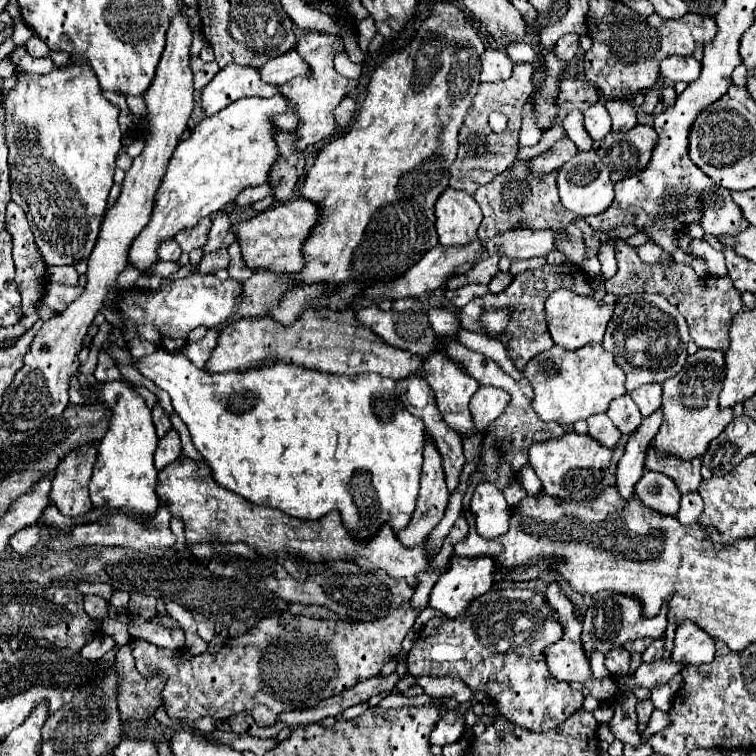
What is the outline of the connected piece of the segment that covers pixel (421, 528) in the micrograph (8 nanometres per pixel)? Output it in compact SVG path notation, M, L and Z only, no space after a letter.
M425 440L423 456L425 460L421 474L421 490L417 496L415 514L409 526L403 532L397 532L397 540L407 548L413 548L427 540L429 532L443 518L449 502L449 492L443 480L443 460L439 460L439 454L435 452L435 444L431 444L431 440Z

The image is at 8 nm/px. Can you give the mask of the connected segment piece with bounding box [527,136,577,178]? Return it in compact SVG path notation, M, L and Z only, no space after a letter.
M565 136L565 138L557 140L547 152L543 152L543 154L531 158L531 160L527 162L527 170L529 170L531 174L535 174L537 178L543 178L543 176L547 176L547 174L551 174L551 172L561 170L561 166L563 166L565 162L569 162L575 154L577 154L575 144Z

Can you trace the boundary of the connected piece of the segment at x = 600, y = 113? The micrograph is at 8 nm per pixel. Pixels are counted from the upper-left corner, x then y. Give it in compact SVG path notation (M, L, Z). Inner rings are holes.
M597 102L585 110L585 130L593 140L603 140L611 132L611 116L605 110L605 104Z

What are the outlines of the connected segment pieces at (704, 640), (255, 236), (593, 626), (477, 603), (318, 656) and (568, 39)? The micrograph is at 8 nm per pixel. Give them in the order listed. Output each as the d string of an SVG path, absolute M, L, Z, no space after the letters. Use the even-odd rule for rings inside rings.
M685 620L675 632L675 648L673 660L685 664L707 664L713 660L715 654L715 640L699 628L695 622Z
M295 196L287 202L271 206L265 212L259 212L251 220L231 226L231 232L237 236L237 242L241 246L241 258L245 268L253 272L269 270L275 274L299 272L299 268L303 268L303 256L299 256L299 248L303 246L303 236L307 236L311 224L315 224L315 216L319 216L319 210L315 210L309 200Z
M597 592L595 596L591 596L591 604L587 606L587 612L585 612L583 634L581 634L585 652L587 652L587 656L591 656L593 650L599 650L605 654L615 644L623 646L625 642L645 638L645 636L661 638L665 632L665 626L667 626L667 614L669 614L667 602L663 604L663 610L657 616L647 618L647 616L643 616L643 604L639 598L619 594L619 592Z
M507 588L491 590L483 594L481 598L475 598L469 604L469 608L453 620L431 618L421 630L419 638L415 640L415 646L409 650L409 656L407 656L409 674L413 676L423 676L423 674L461 676L467 682L467 686L473 688L475 692L477 690L487 692L493 704L497 706L499 714L505 716L511 724L527 728L531 732L545 732L545 730L557 728L583 704L583 694L571 690L565 682L553 680L545 664L543 652L545 648L549 648L551 644L563 638L563 626L557 618L555 608L547 604L541 592L511 588L511 596L505 596L505 594L507 594Z
M411 602L399 604L385 618L373 622L317 620L283 614L265 618L247 634L229 638L217 654L191 656L185 650L167 650L145 640L133 640L133 656L141 674L157 670L167 674L169 680L161 696L171 718L185 722L201 716L227 720L233 714L249 712L259 726L273 726L277 716L287 708L311 708L365 678L377 676L397 656L417 616L419 610Z
M565 34L555 44L555 54L561 60L571 60L579 52L579 38L581 34Z

